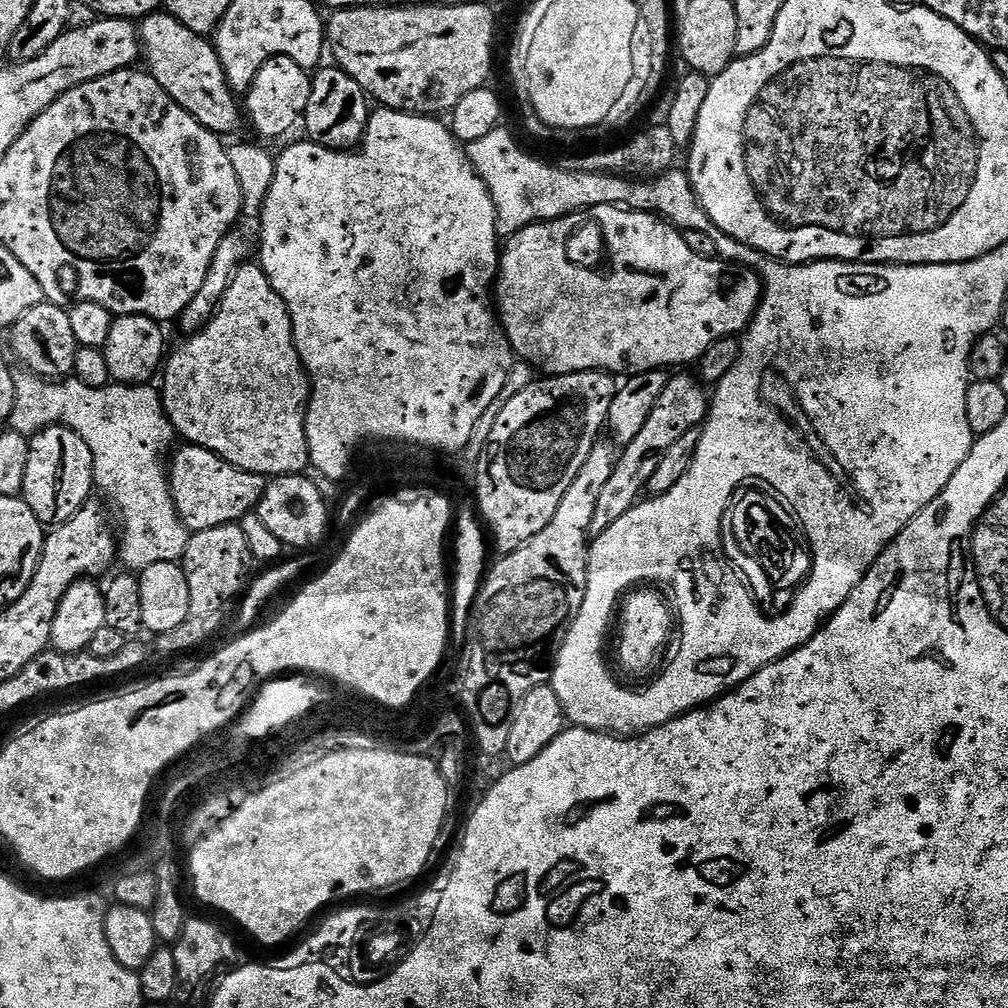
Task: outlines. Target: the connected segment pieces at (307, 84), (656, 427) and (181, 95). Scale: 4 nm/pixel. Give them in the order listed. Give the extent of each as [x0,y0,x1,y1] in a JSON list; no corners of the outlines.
[[246,56,312,140],[589,375,710,538],[138,10,242,134]]

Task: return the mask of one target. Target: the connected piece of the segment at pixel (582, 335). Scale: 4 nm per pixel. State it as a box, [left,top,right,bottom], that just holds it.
[494,204,764,378]

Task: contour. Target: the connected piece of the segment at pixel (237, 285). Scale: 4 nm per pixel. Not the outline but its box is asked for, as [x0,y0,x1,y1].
[162,262,310,478]

